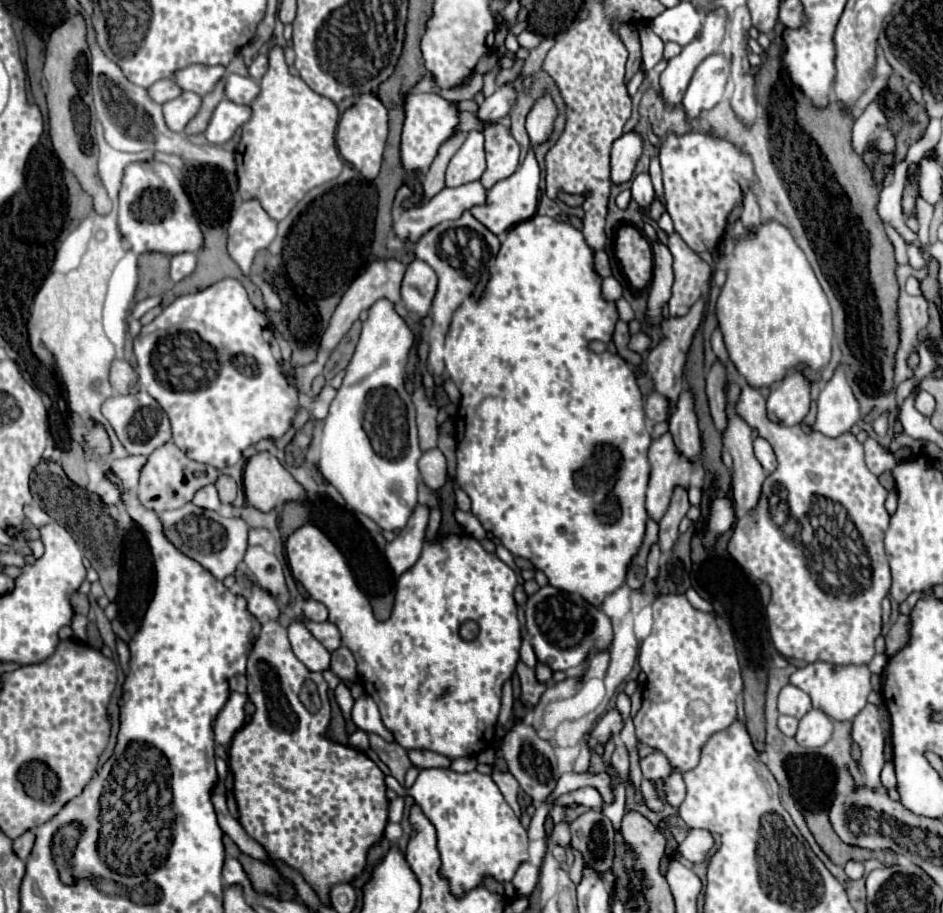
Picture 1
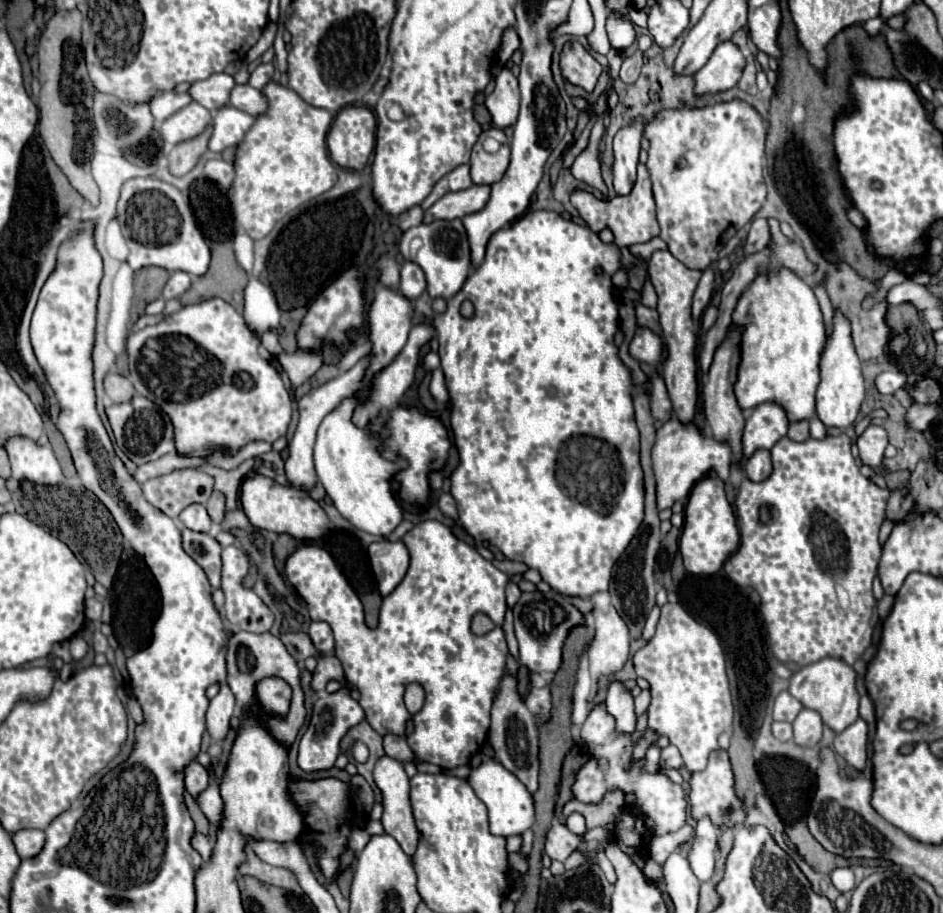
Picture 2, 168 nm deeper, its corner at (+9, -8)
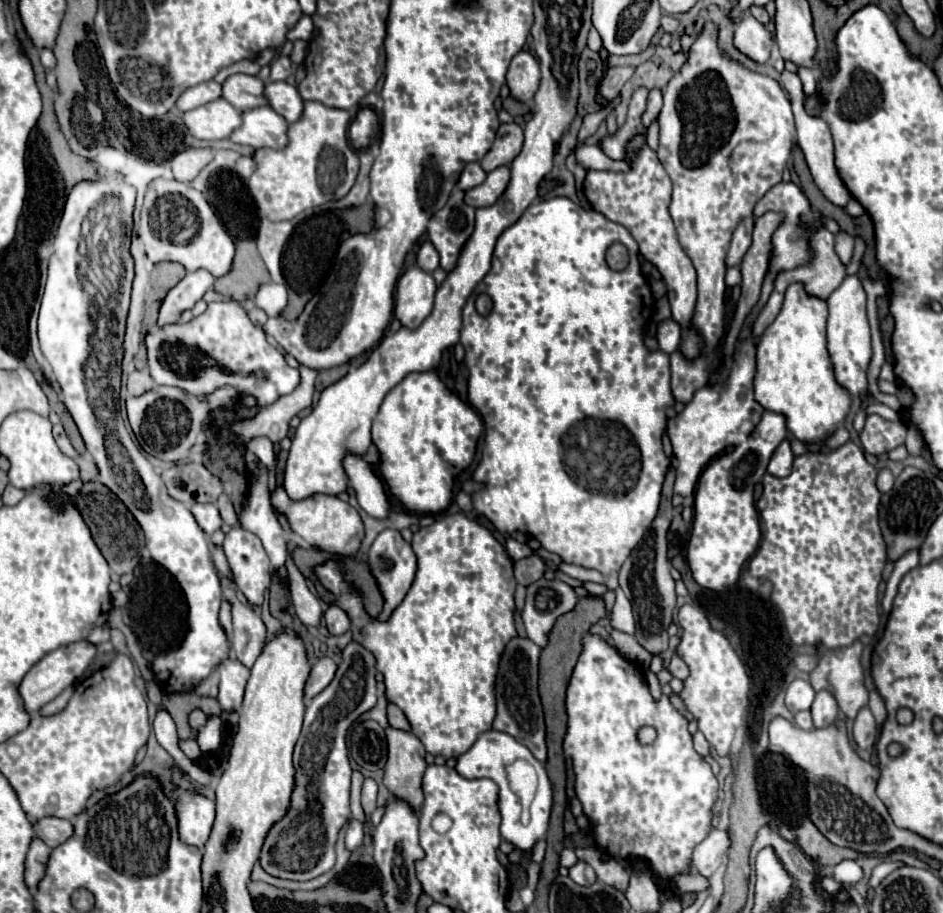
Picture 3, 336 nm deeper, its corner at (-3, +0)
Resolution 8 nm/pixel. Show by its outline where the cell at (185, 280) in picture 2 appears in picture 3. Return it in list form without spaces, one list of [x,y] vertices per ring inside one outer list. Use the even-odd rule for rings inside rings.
[[[205,269],[187,273],[163,299],[157,325],[165,327],[171,323],[179,323],[181,313],[187,309],[193,309],[195,303],[201,301],[203,295],[213,287],[213,283],[215,283],[215,277]]]

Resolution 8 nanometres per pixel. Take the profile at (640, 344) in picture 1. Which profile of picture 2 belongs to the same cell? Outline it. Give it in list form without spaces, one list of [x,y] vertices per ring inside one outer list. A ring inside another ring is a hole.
[[[637,327],[635,337],[629,345],[629,353],[637,361],[645,361],[655,367],[661,359],[661,345],[663,345],[663,339],[657,333],[653,333],[645,327]]]

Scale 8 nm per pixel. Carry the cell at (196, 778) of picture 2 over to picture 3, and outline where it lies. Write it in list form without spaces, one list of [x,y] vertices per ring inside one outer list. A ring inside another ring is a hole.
[[[189,737],[189,739],[181,739],[181,741],[179,741],[179,747],[181,747],[181,751],[183,751],[189,759],[193,759],[193,761],[201,755],[201,749],[197,747],[197,741],[195,741],[193,737]]]

